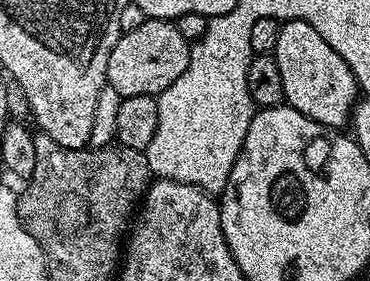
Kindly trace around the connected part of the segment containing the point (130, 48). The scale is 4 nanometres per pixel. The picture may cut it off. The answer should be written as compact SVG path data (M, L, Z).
M145 18L142 24L138 24L138 28L134 28L134 32L121 33L120 39L114 44L108 61L107 85L112 86L122 98L147 94L158 96L163 90L170 88L170 84L174 84L174 80L182 76L182 72L186 72L191 55L190 42L182 36L175 21L167 18Z

